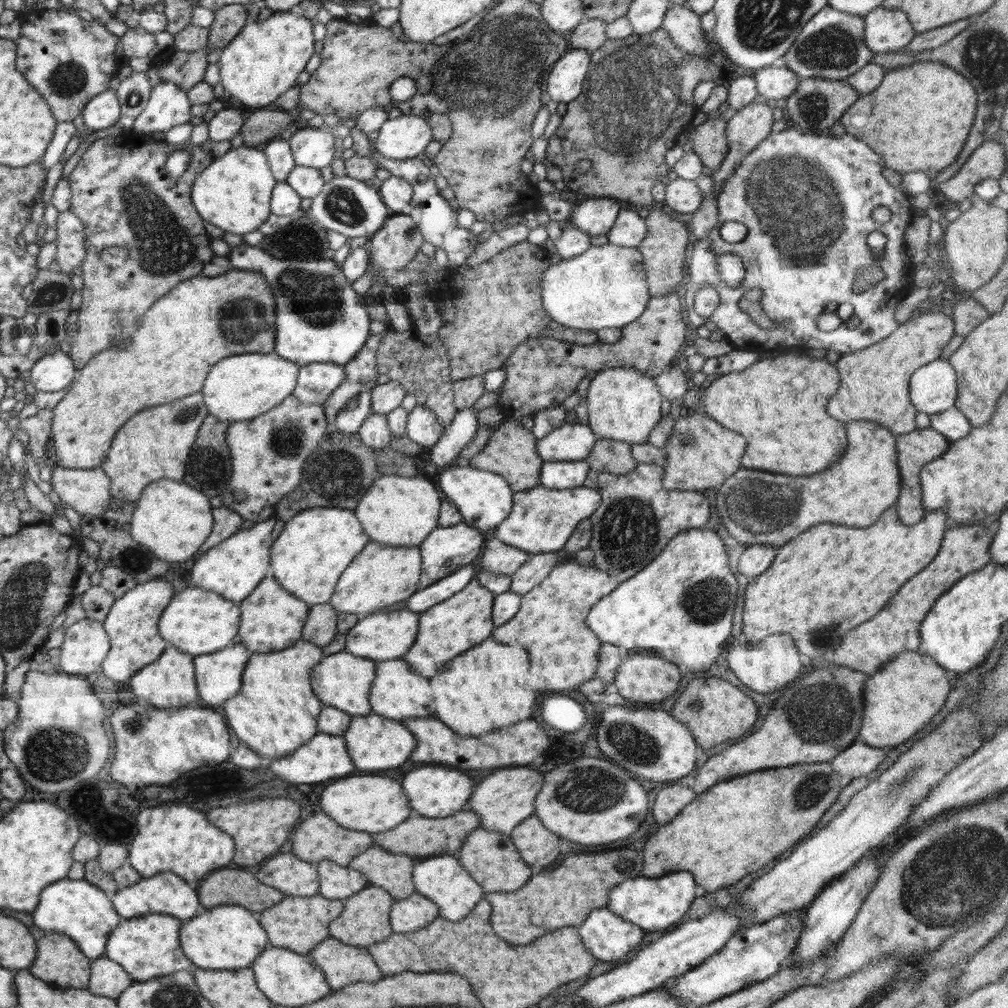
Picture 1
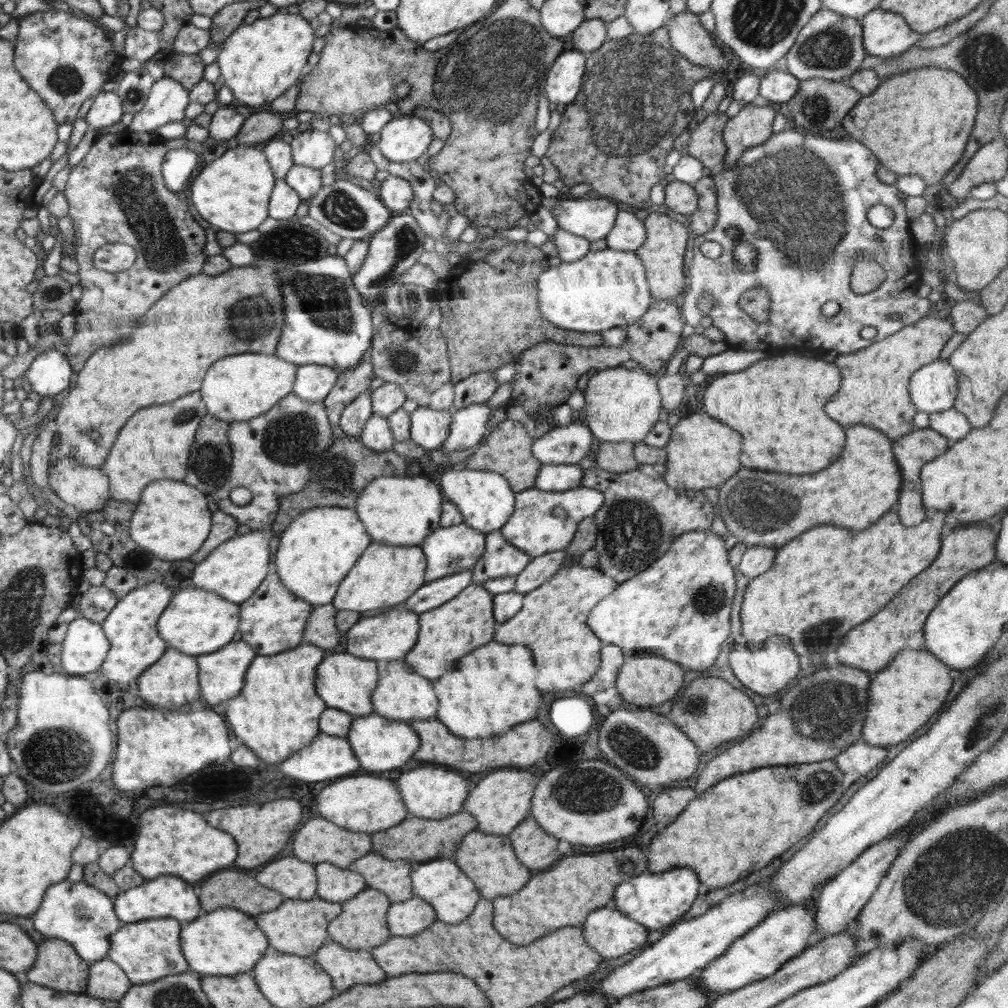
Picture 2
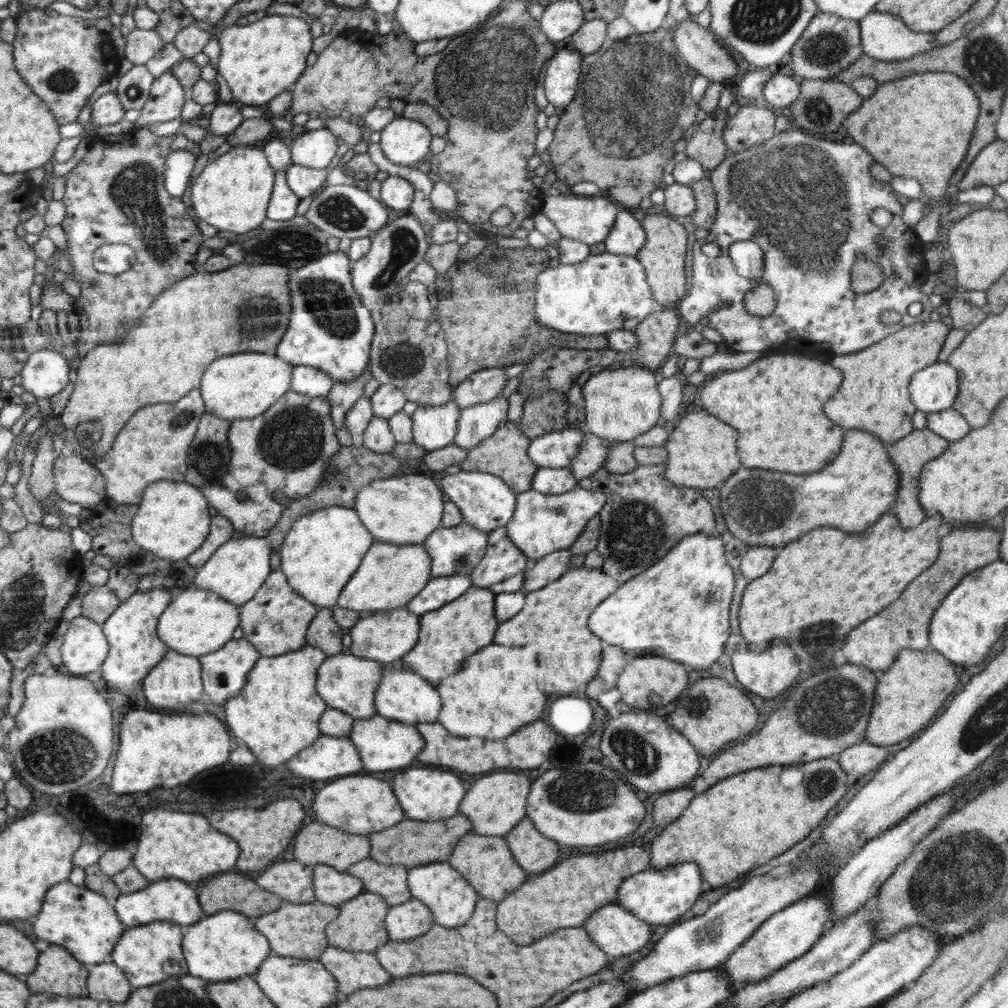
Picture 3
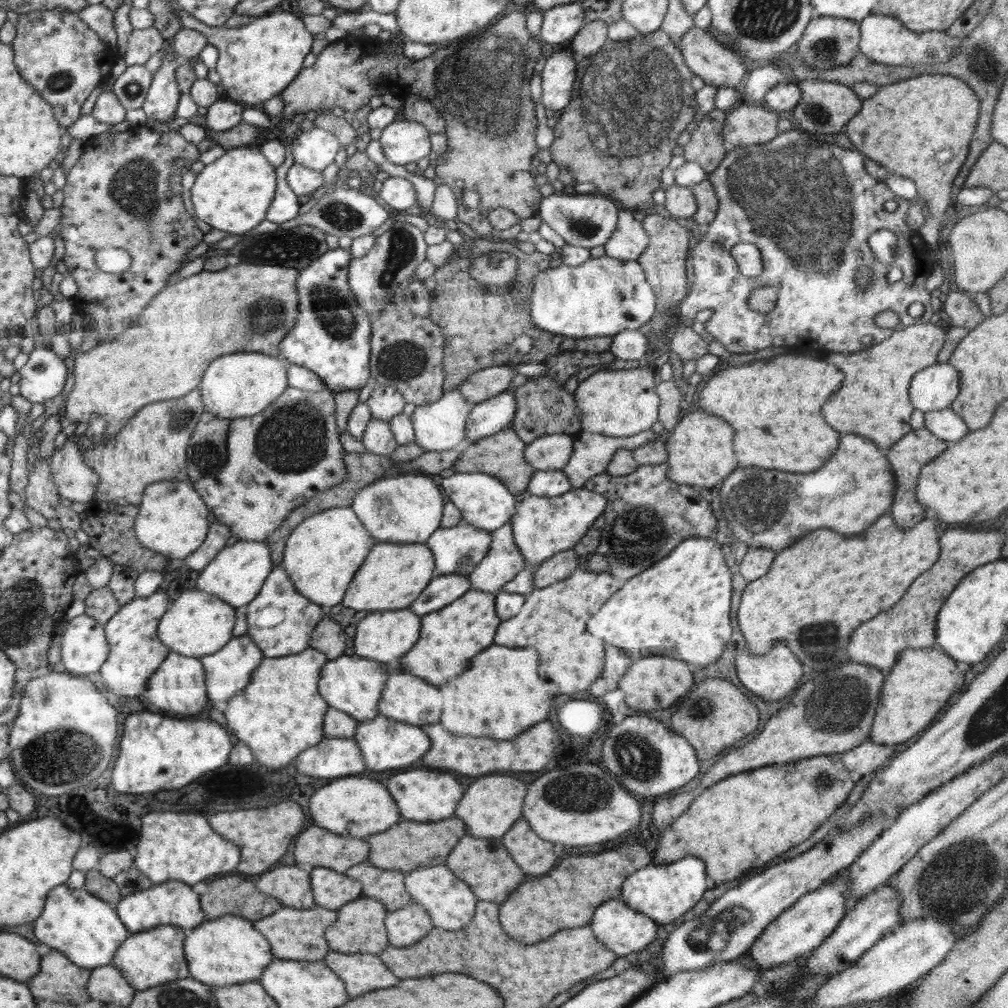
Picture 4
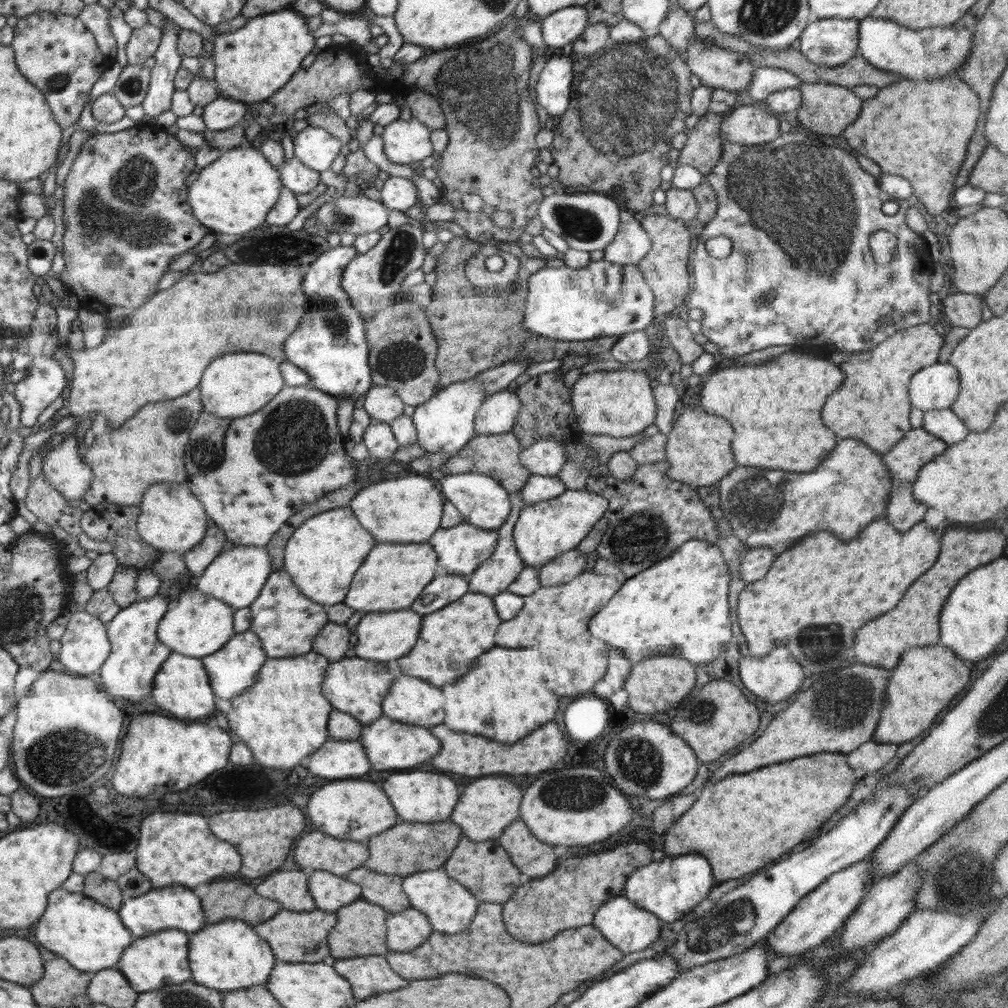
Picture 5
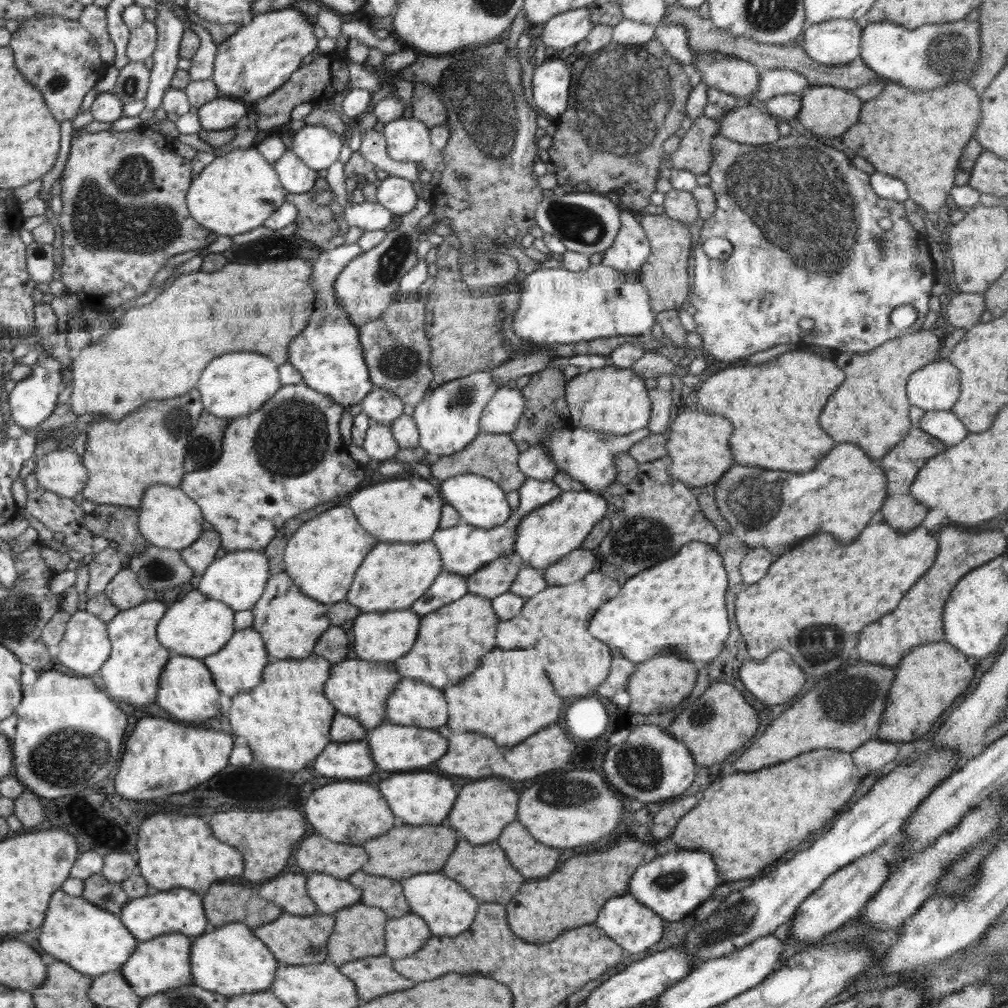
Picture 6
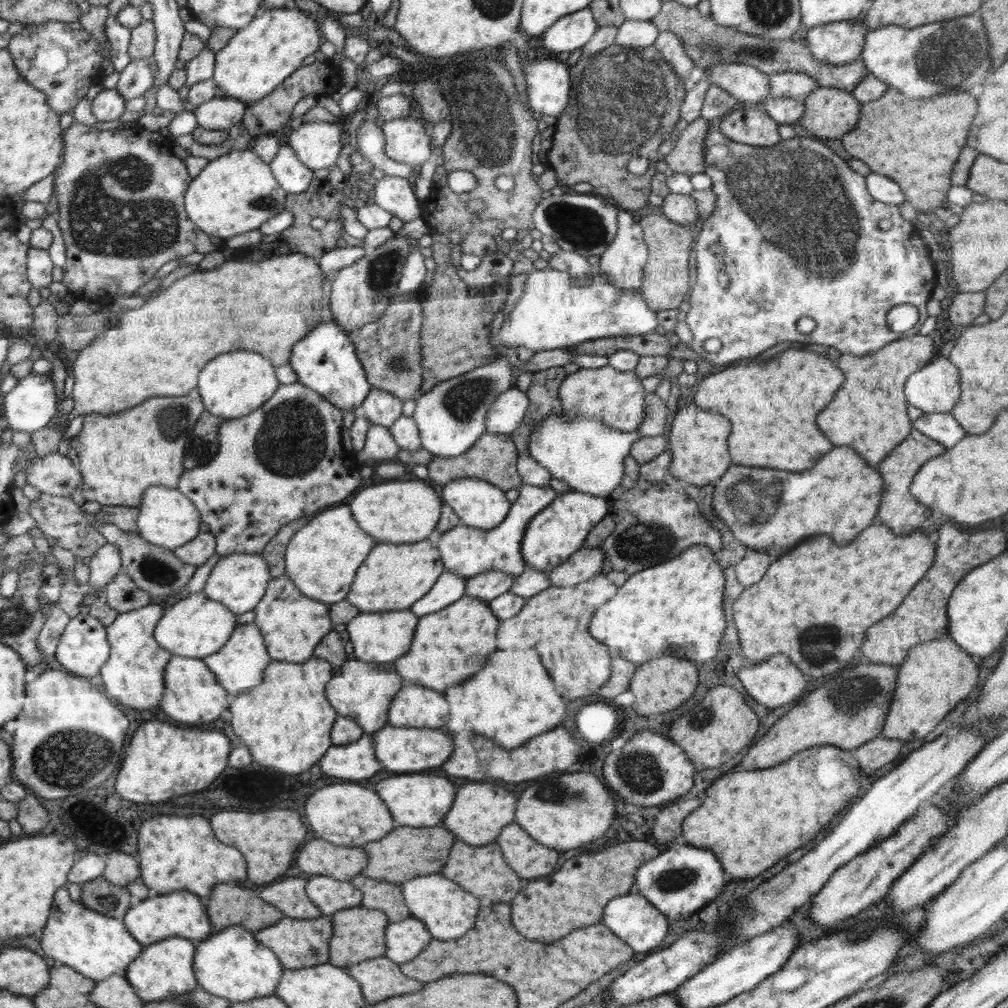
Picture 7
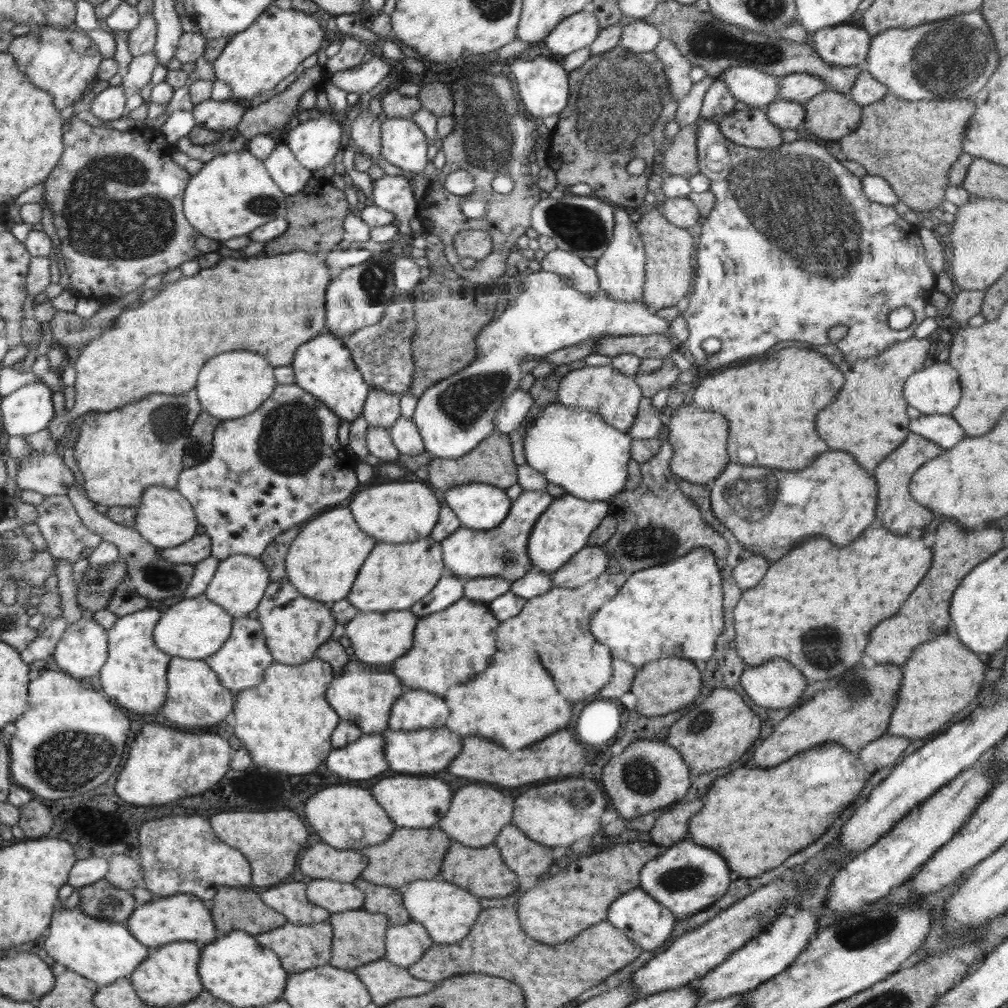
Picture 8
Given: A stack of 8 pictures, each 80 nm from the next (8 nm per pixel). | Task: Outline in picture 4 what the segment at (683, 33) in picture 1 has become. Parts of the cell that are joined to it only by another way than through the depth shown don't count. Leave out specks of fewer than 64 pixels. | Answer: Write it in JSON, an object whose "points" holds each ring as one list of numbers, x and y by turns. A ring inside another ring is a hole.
{"points":[[693,27,682,34,681,43,678,48,683,54,686,66,698,77,700,77,706,85,733,88,738,86,748,72,748,60,740,56,739,52,733,52,720,44,716,38,708,31]]}

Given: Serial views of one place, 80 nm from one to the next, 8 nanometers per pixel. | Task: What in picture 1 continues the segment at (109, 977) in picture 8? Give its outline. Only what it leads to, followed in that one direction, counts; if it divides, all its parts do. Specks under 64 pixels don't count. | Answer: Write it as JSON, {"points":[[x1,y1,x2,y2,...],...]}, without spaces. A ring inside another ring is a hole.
{"points":[[68,877,48,885,39,897,39,904,33,910,32,916,38,928,43,931,53,930,63,932,74,942,78,943,83,951,93,962,106,956,106,946,111,933,119,926,120,914,114,910,111,896,101,887,87,880,72,880]]}

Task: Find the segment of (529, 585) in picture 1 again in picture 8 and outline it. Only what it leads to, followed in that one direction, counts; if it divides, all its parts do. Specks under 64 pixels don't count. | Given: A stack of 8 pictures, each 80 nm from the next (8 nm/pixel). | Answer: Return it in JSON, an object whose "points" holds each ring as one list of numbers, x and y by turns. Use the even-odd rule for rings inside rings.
{"points":[[586,545,580,552,572,556,572,559,558,571,550,574,554,586,562,588,576,588,592,582,595,578,606,573,609,554,601,545]]}

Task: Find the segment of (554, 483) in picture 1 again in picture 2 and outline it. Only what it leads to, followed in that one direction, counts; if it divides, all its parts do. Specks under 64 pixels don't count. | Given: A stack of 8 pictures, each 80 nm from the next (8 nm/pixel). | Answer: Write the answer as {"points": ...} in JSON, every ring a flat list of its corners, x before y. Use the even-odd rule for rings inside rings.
{"points":[[544,464,540,467,535,487,544,491,566,491,581,486,582,467,577,464]]}

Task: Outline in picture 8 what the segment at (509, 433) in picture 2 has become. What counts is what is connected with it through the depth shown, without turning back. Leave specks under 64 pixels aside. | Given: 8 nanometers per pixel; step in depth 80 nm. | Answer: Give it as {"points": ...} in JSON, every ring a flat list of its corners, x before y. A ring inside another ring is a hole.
{"points":[[495,430,483,439,475,449,458,458,432,457,428,464,428,482,431,488,450,490,468,482,483,482,501,489,508,489,517,483,517,465,512,455,512,444,508,433]]}

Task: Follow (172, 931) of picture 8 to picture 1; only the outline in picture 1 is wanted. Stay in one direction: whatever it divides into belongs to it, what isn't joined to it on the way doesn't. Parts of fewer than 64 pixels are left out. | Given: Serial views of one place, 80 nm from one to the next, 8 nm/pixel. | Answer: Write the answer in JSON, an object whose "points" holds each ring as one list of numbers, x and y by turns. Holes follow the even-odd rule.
{"points":[[172,872,168,874,156,874,152,878,140,878,134,885,120,889,120,892,111,896,115,902,116,910,126,918,143,916,144,914,160,913,175,916,186,921,198,912,198,898,196,892,188,886,188,882]]}

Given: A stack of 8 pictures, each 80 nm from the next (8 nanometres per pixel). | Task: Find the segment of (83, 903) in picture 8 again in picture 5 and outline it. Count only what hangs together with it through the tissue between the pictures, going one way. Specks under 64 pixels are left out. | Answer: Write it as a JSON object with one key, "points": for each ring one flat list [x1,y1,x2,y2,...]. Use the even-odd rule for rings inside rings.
{"points":[[92,871,85,875,82,893,88,898,95,899,96,902,103,903,104,906,111,907,118,912,121,909,122,894,120,888,116,886,116,881,106,880,103,874,98,871]]}

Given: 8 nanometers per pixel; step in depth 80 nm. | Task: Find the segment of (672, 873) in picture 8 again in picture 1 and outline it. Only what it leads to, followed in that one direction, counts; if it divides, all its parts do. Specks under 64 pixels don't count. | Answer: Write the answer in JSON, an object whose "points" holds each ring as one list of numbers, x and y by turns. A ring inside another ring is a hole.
{"points":[[676,872,668,876,662,875,660,878,640,876,640,878,625,880,620,883,620,886,613,888,606,907,624,920,637,924,644,932,670,930,695,901,694,890,696,890,696,882,688,872]]}

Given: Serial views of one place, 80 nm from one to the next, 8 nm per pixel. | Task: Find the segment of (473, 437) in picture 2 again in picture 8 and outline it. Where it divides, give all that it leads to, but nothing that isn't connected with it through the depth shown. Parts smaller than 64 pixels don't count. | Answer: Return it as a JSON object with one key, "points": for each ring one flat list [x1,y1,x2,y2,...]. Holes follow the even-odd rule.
{"points":[[519,388,507,400,502,401,501,407,494,416,495,430,509,433,520,428,533,405,533,398,529,392]]}

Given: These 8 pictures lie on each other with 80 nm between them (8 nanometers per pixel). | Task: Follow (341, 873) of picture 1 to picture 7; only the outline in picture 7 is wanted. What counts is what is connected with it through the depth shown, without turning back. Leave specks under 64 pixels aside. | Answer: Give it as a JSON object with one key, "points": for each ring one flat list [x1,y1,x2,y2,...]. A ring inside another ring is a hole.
{"points":[[311,876,307,881,306,893,326,916,336,911,360,906,363,892,351,882,339,881,330,876]]}

